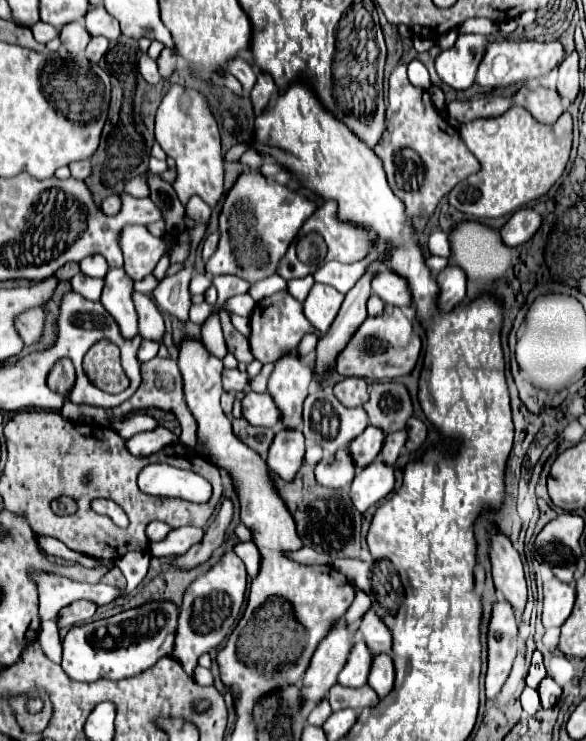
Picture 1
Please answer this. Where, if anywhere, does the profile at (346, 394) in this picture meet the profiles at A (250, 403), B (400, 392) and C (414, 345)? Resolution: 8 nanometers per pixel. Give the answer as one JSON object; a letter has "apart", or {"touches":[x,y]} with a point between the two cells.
{"A":"apart","B":{"touches":[368,394]},"C":{"touches":[358,377]}}

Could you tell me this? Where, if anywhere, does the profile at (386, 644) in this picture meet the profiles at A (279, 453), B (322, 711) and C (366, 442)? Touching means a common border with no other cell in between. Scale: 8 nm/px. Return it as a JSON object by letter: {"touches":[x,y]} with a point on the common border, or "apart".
{"A":"apart","B":"apart","C":"apart"}

